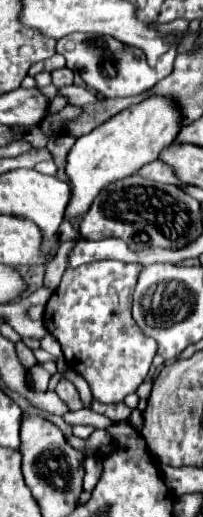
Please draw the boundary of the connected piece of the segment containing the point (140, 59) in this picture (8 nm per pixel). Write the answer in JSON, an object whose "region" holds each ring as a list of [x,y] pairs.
{"region":[[[70,34],[68,38],[56,42],[56,54],[62,54],[66,58],[66,68],[80,72],[82,80],[90,88],[94,88],[100,96],[116,98],[116,96],[138,96],[150,90],[162,78],[166,78],[172,72],[176,48],[170,48],[166,54],[162,54],[158,58],[158,64],[150,68],[146,56],[138,48],[124,46],[122,42],[108,38],[104,34]]]}

